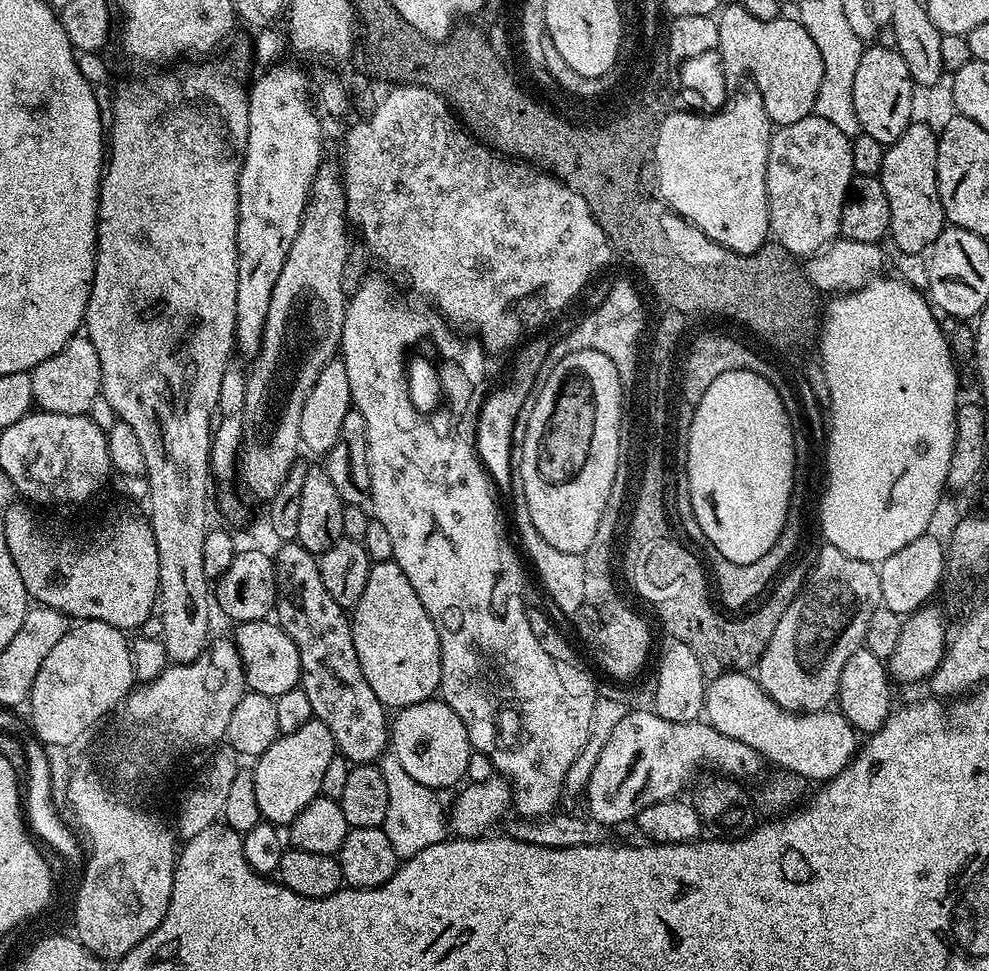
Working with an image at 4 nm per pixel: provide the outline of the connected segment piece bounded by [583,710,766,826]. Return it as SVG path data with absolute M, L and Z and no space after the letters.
M629 710L606 738L594 774L584 787L587 815L605 826L635 821L646 806L679 797L699 768L713 768L713 773L721 777L745 782L766 768L766 761L758 750L726 737L703 719L670 722L670 718L662 718L654 710Z

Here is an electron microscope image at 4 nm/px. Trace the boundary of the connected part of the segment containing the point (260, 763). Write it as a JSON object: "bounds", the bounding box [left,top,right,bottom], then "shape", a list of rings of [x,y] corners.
{"bounds":[251,719,337,825],"shape":[[[310,719],[306,726],[297,732],[281,734],[262,755],[255,757],[256,768],[251,769],[254,782],[254,798],[258,800],[258,810],[267,823],[279,825],[280,816],[285,822],[291,821],[313,799],[321,795],[322,773],[330,766],[333,756],[337,755],[336,743],[318,719]]]}

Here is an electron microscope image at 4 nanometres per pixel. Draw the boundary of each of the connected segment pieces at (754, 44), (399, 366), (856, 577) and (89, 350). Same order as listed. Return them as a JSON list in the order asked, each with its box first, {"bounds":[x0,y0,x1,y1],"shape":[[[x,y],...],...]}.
[{"bounds":[718,2,822,125],"shape":[[[740,2],[727,8],[728,5],[718,16],[719,51],[727,71],[745,72],[756,83],[754,90],[762,94],[766,114],[773,125],[802,122],[802,118],[813,115],[818,86],[822,86],[822,54],[818,54],[818,45],[806,34],[799,19],[754,18]]]},{"bounds":[339,276,598,818],"shape":[[[372,276],[369,280],[362,281],[357,286],[356,293],[353,296],[351,293],[346,300],[339,355],[346,366],[346,378],[350,378],[353,409],[360,412],[362,418],[366,418],[368,469],[370,470],[370,490],[372,491],[370,512],[374,519],[382,522],[382,526],[386,526],[386,531],[390,534],[390,543],[394,545],[392,559],[404,571],[406,578],[410,578],[410,586],[414,586],[422,606],[426,606],[426,610],[438,630],[438,642],[440,643],[439,695],[444,703],[450,706],[450,710],[454,710],[454,714],[458,714],[458,718],[462,718],[473,749],[486,754],[486,758],[490,758],[493,769],[510,781],[512,785],[512,808],[514,812],[517,812],[515,815],[520,818],[543,818],[557,811],[558,806],[556,806],[556,803],[561,803],[562,800],[566,770],[570,770],[574,758],[578,758],[582,746],[586,746],[586,738],[590,738],[590,718],[594,718],[594,702],[598,695],[598,689],[596,689],[595,682],[582,669],[576,668],[575,663],[558,662],[554,658],[550,658],[550,654],[546,654],[546,650],[542,650],[542,646],[538,646],[538,638],[534,638],[534,634],[530,630],[528,612],[526,607],[524,608],[523,598],[520,597],[520,560],[516,557],[511,542],[508,541],[508,532],[504,529],[504,520],[500,517],[500,504],[496,501],[498,499],[496,486],[489,478],[484,463],[480,461],[480,455],[477,454],[474,444],[471,446],[466,446],[462,442],[452,442],[450,444],[450,442],[444,442],[444,434],[434,434],[432,436],[432,430],[441,427],[438,418],[434,418],[434,411],[430,413],[430,418],[428,418],[426,410],[420,408],[422,400],[414,398],[414,396],[420,394],[422,386],[412,384],[412,382],[436,382],[444,392],[444,380],[438,374],[438,368],[436,370],[434,370],[434,366],[428,368],[428,362],[426,362],[424,356],[414,356],[412,354],[412,344],[414,344],[418,328],[420,328],[420,334],[430,334],[430,328],[442,328],[442,322],[444,321],[444,317],[439,312],[428,306],[423,307],[411,308],[406,301],[399,300],[392,293],[391,286],[380,276]]]},{"bounds":[758,543,882,713],"shape":[[[825,543],[810,564],[808,577],[800,592],[787,606],[787,615],[778,623],[774,636],[760,656],[758,663],[758,681],[766,694],[788,712],[810,713],[823,712],[828,704],[837,699],[838,682],[842,678],[842,666],[850,662],[850,654],[864,647],[866,626],[870,626],[870,618],[874,610],[882,607],[882,586],[877,565],[850,558],[850,554],[842,554],[834,545]]]},{"bounds":[32,334,100,416],"shape":[[[77,334],[58,354],[46,358],[36,368],[32,369],[32,399],[35,407],[42,412],[57,412],[58,414],[78,414],[79,416],[91,413],[92,403],[98,400],[100,390],[100,367],[98,366],[98,350],[94,350],[94,342],[88,340],[87,335]]]}]

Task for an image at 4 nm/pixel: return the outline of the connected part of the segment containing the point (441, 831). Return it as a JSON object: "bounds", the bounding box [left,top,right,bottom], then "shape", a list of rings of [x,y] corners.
{"bounds":[378,752,448,860],"shape":[[[386,752],[378,762],[380,773],[386,781],[387,802],[386,818],[381,828],[394,848],[397,859],[405,860],[420,853],[426,846],[436,845],[444,840],[448,834],[446,814],[436,798],[437,793],[421,783],[415,782],[414,778],[407,774],[402,764],[393,752]]]}

